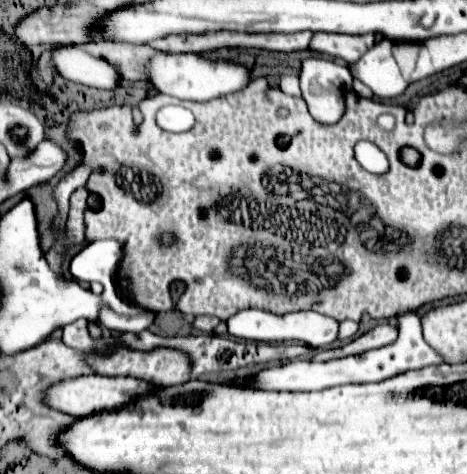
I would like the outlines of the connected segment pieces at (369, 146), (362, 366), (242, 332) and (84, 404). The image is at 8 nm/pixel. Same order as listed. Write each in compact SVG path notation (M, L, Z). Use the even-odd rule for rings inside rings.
M360 141L354 147L354 153L356 153L356 161L372 173L384 173L388 169L386 157L380 155L380 149L370 141Z
M404 313L400 319L400 335L392 345L372 349L360 355L344 357L344 359L332 359L326 363L316 361L290 361L284 365L276 365L270 369L262 369L260 373L246 379L246 385L252 389L264 389L264 391L322 391L336 385L348 385L348 383L376 383L380 379L388 379L400 371L420 369L432 363L442 363L440 355L436 355L422 337L422 325L420 317L416 313Z
M242 309L236 315L232 315L228 321L228 335L244 341L264 341L264 343L282 343L282 341L300 341L308 347L328 347L332 341L336 341L338 335L338 321L332 317L320 315L316 311L298 311L298 313L286 313L286 315L274 315L262 309Z
M82 375L74 379L62 379L50 385L44 391L44 405L80 417L90 415L92 411L104 411L108 407L120 407L120 403L128 403L128 399L136 399L136 395L144 395L144 391L152 391L152 385L132 377L102 377L102 375Z

